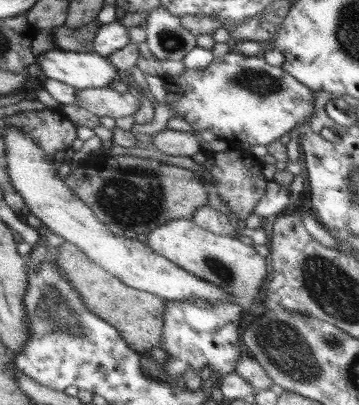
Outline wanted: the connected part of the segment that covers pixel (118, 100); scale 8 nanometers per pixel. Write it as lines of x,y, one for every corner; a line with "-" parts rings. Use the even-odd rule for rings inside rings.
109,87
79,89
77,96
78,106
99,118
132,116
141,106
140,100
130,93
119,94

